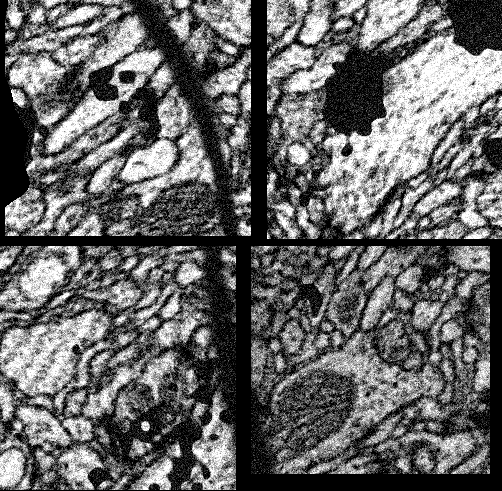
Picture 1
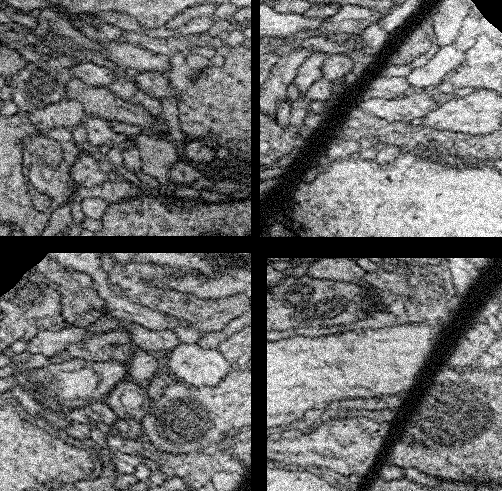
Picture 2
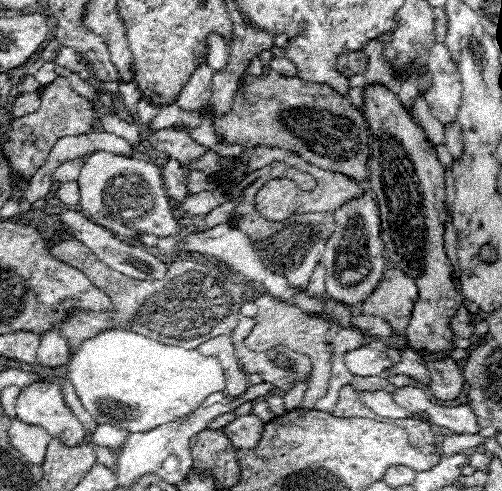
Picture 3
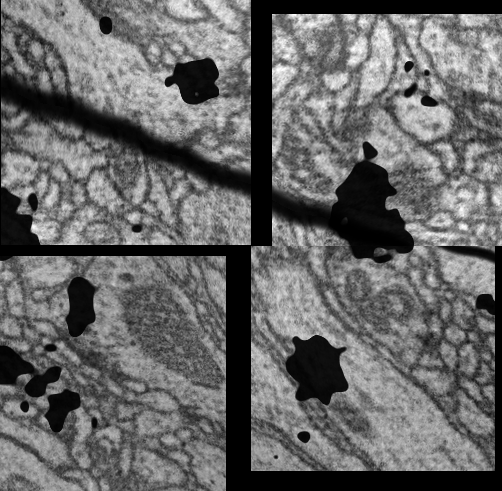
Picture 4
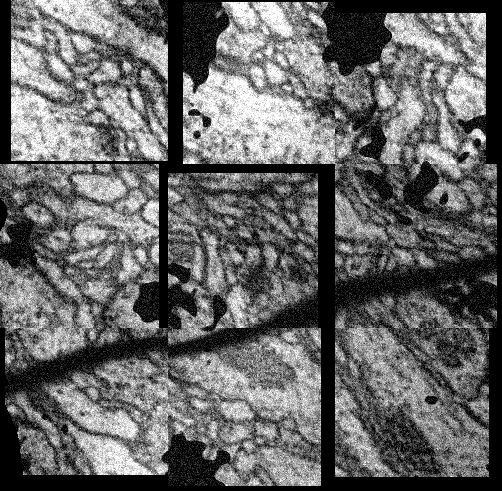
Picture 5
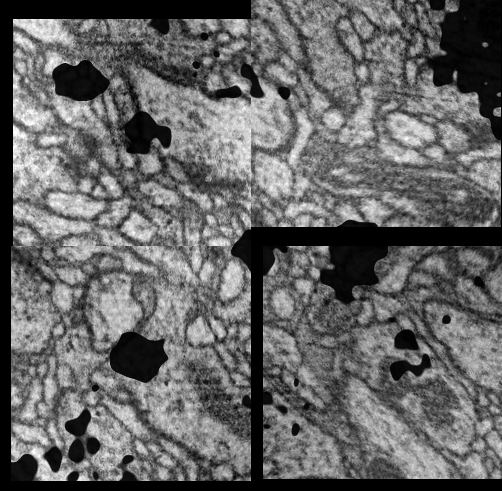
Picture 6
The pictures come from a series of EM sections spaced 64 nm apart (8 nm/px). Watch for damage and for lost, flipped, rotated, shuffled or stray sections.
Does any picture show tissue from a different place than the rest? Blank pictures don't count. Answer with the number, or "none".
3

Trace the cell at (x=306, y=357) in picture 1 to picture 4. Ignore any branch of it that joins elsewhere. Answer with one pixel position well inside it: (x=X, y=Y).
(x=157, y=192)

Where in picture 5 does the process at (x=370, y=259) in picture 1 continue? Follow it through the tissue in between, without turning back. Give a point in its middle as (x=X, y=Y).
(x=153, y=212)

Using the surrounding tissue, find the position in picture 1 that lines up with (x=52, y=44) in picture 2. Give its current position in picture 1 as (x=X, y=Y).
(x=342, y=256)

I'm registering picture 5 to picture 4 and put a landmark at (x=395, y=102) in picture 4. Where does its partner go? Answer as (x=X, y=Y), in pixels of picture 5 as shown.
(x=423, y=150)

